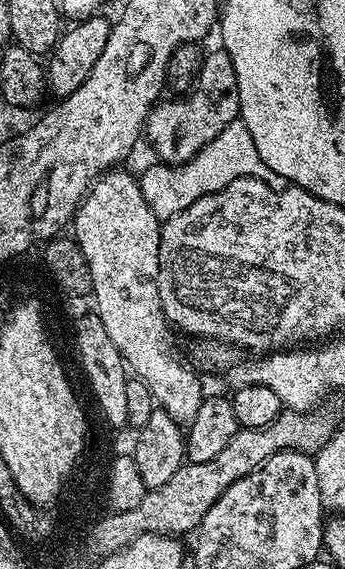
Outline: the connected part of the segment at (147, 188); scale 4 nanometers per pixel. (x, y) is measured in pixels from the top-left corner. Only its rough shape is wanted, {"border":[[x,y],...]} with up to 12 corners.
{"border":[[239,120],[179,164],[139,175],[158,220],[230,180],[286,186]]}

